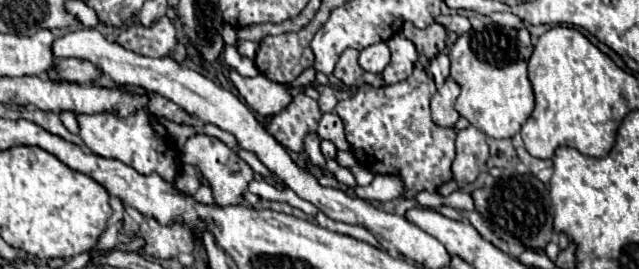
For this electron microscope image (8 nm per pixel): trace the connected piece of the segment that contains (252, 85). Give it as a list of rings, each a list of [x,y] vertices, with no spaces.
[[[230,71],[230,79],[236,85],[238,93],[244,97],[244,101],[248,103],[248,107],[252,111],[256,111],[258,115],[280,113],[280,109],[284,109],[288,105],[288,101],[292,101],[288,83],[286,85],[272,83],[262,75],[248,79],[248,77],[240,77],[238,73],[232,73],[232,71]]]

